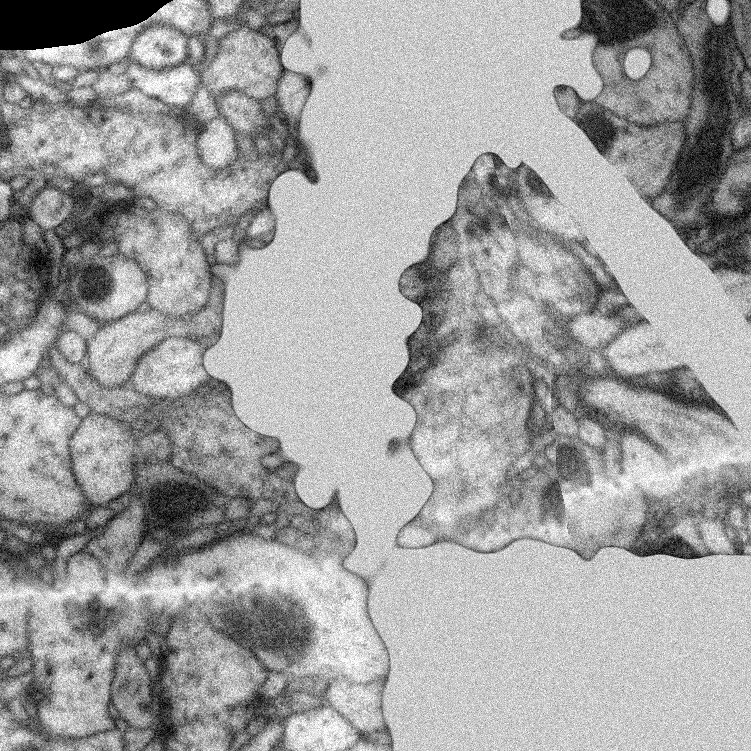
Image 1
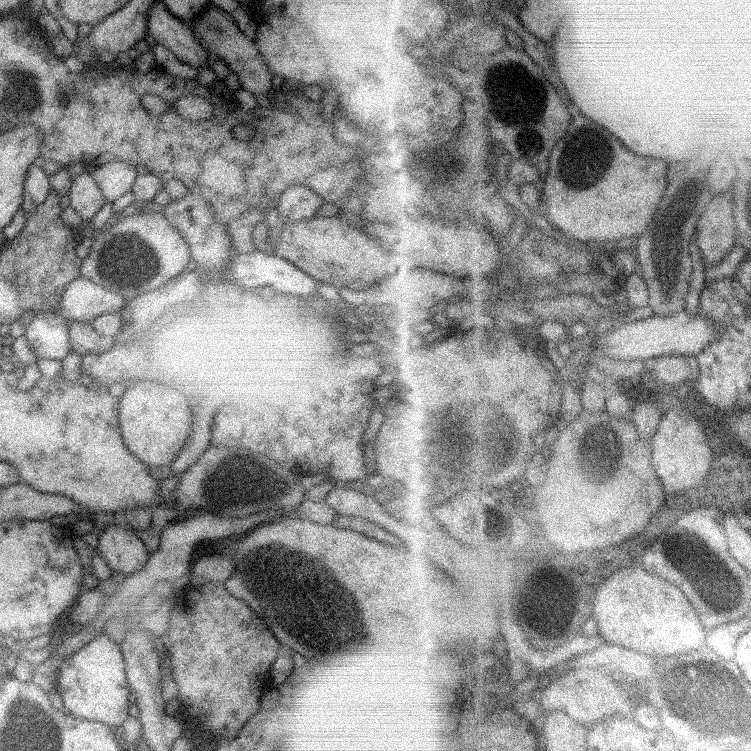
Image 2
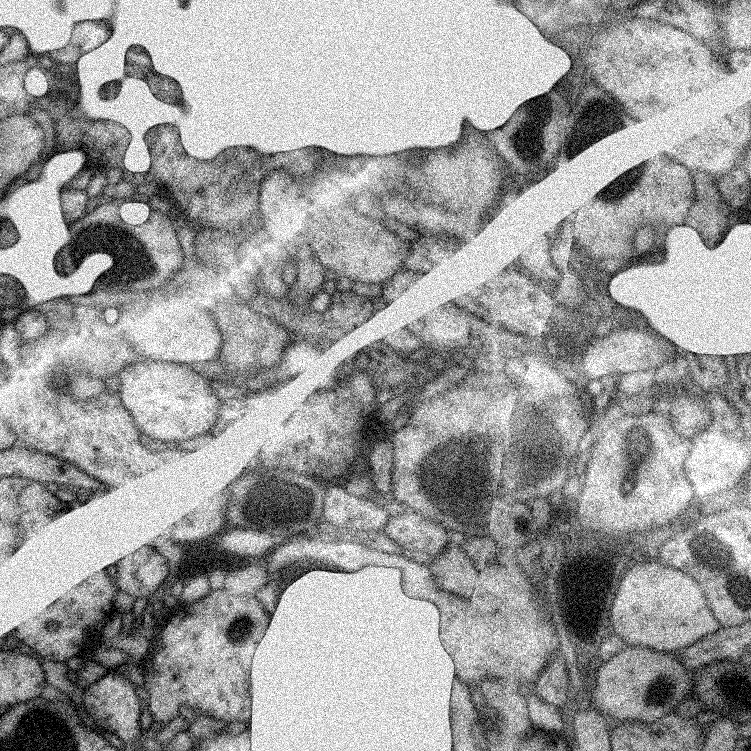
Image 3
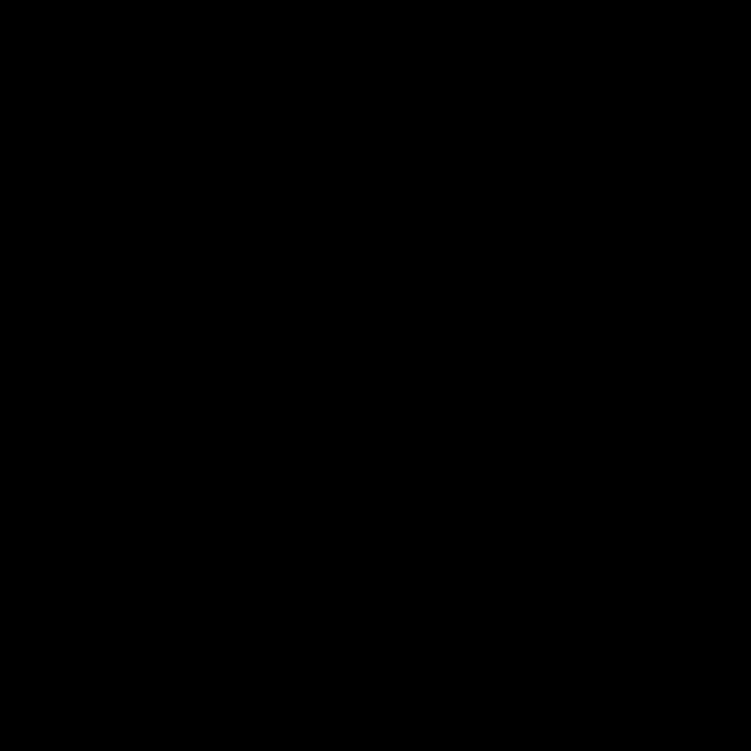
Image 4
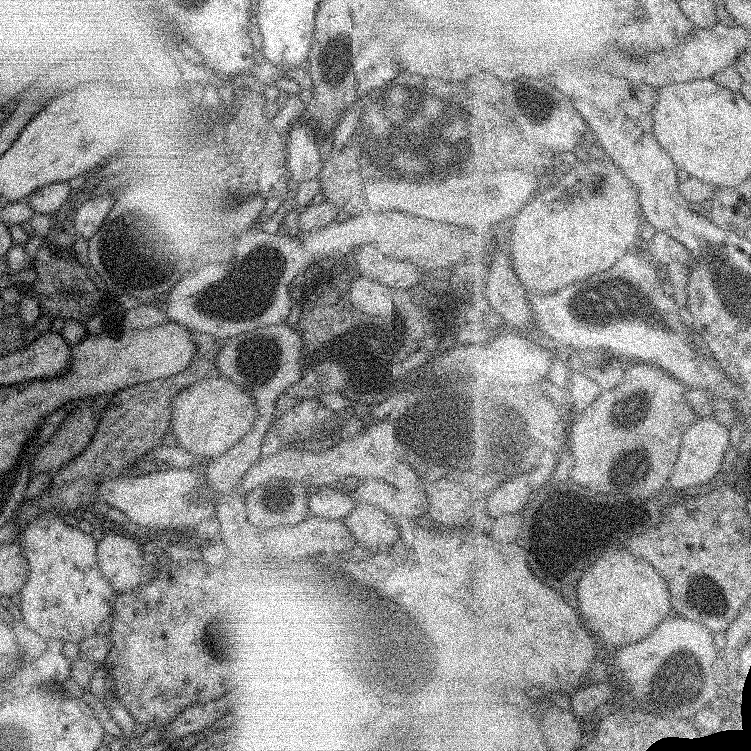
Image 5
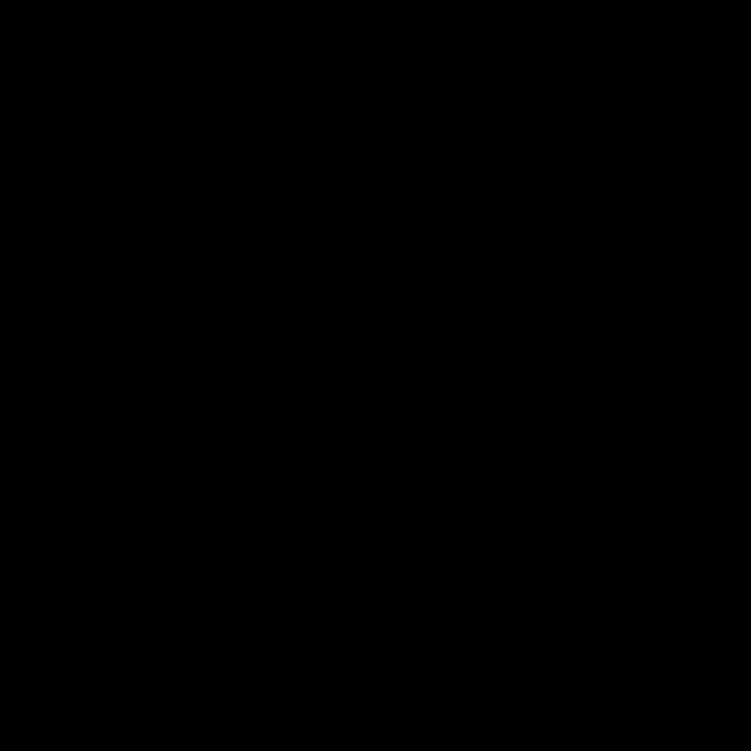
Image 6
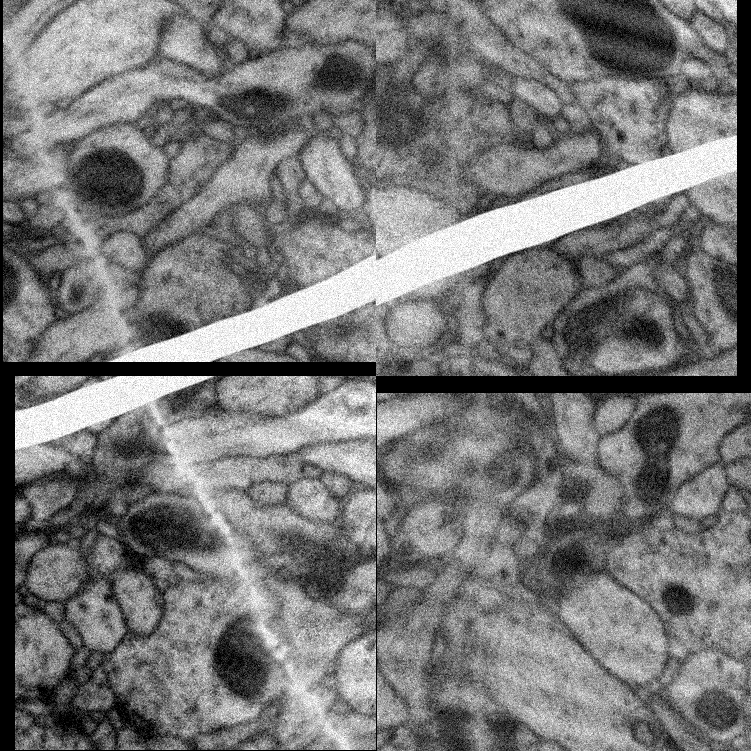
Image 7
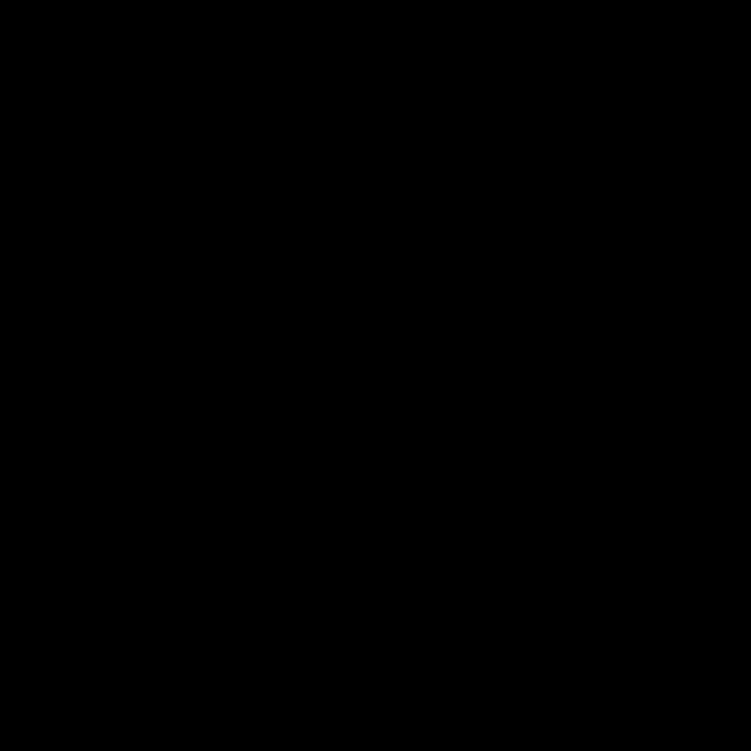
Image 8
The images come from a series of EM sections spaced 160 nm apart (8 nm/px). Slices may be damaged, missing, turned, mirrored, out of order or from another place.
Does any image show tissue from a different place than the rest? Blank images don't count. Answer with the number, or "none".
none

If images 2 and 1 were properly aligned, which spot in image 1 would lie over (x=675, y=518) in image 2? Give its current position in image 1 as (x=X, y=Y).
(x=667, y=527)

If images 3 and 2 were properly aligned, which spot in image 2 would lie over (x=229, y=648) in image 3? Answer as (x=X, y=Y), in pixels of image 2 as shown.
(x=220, y=642)

